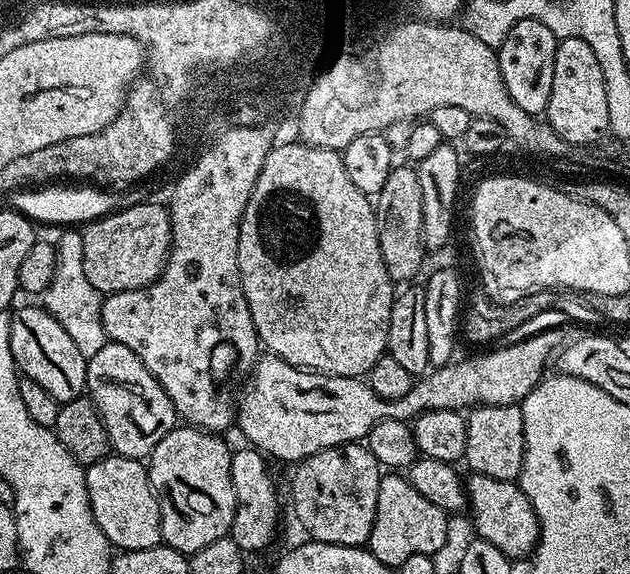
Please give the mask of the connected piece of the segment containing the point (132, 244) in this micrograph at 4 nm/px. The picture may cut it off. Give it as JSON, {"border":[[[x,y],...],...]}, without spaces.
{"border":[[[138,202],[122,208],[85,223],[80,230],[84,244],[84,276],[88,276],[88,284],[103,296],[152,284],[161,276],[170,255],[172,224],[170,211],[163,203],[161,206],[158,202]]]}

